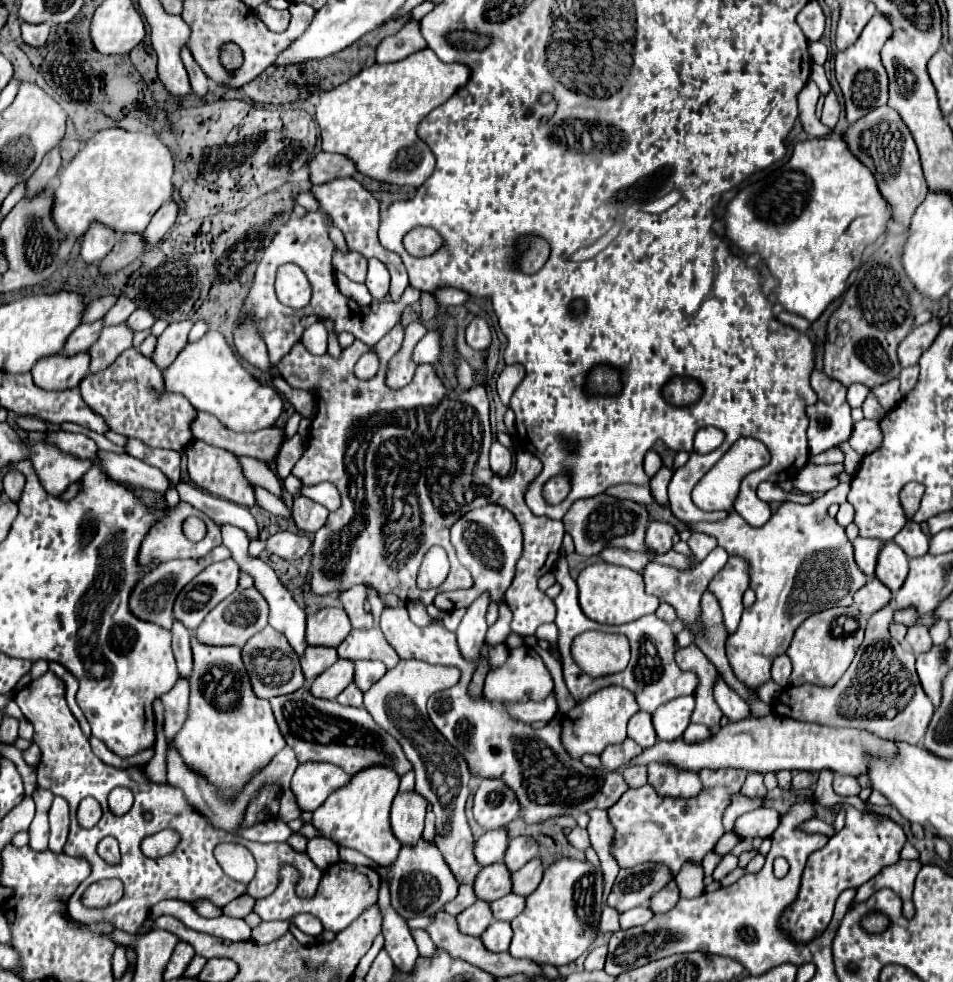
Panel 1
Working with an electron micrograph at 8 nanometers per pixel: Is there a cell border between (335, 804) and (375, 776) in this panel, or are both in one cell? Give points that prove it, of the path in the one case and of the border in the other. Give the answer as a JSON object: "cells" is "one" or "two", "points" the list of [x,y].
{"cells":"one","points":[[335,811],[349,807]]}

